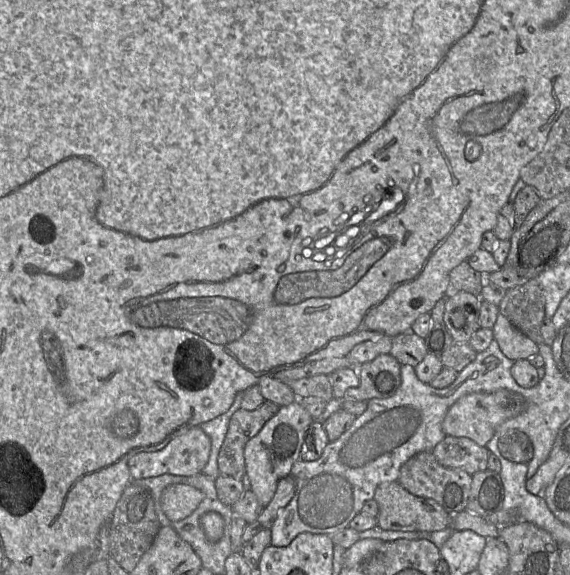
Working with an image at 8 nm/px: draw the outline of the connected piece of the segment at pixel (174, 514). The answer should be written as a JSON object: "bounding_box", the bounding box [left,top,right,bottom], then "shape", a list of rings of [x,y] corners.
{"bounding_box":[161,484,204,522],"shape":[[[173,484],[161,495],[161,507],[169,520],[176,522],[191,515],[204,499],[204,494],[188,484]]]}

